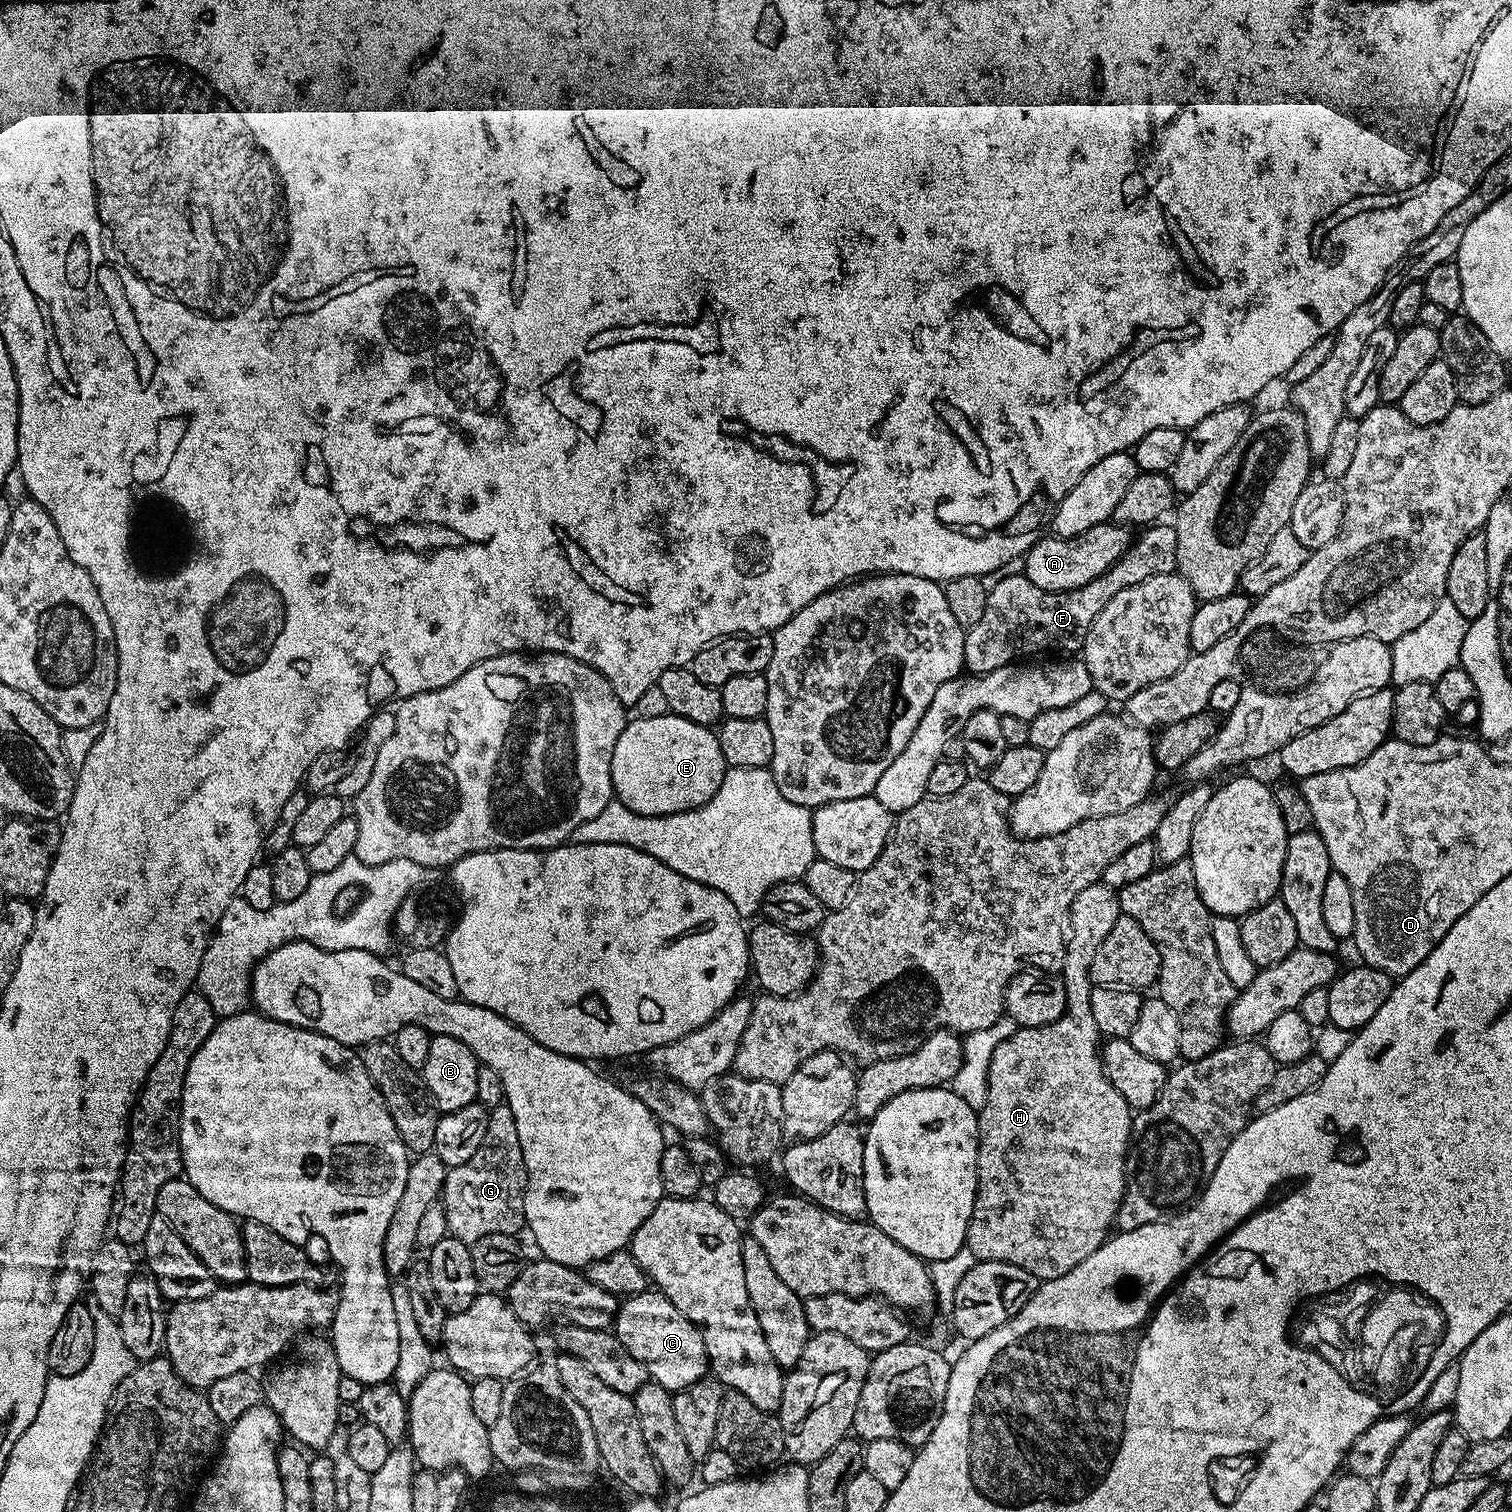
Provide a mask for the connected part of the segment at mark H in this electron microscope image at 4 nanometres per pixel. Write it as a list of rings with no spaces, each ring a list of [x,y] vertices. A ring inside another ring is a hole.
[[[1065,1014],[1059,1016],[1054,1022],[1043,1024],[1037,1028],[1017,1027],[1014,1034],[1010,1034],[996,1047],[988,1066],[988,1093],[986,1102],[978,1109],[980,1122],[980,1149],[976,1159],[976,1197],[974,1198],[974,1210],[968,1223],[967,1246],[975,1254],[977,1261],[993,1260],[994,1262],[1006,1262],[1034,1274],[1037,1281],[1062,1278],[1078,1262],[1090,1258],[1094,1250],[1104,1245],[1109,1239],[1110,1231],[1116,1222],[1116,1216],[1120,1213],[1120,1204],[1124,1201],[1124,1193],[1130,1179],[1130,1141],[1132,1139],[1133,1109],[1128,1107],[1126,1098],[1114,1090],[1104,1072],[1102,1052],[1096,1048],[1098,1033],[1094,1018],[1087,1014],[1071,1016]]]

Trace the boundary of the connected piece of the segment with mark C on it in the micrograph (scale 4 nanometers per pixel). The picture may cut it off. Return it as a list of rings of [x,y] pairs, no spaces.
[[[649,1290],[627,1297],[614,1316],[614,1335],[646,1366],[649,1377],[670,1393],[689,1388],[709,1375],[710,1365],[702,1334],[695,1324],[682,1314],[659,1291]]]

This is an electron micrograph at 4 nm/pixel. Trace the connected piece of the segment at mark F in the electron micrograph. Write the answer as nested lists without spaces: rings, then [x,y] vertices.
[[[1157,522],[1145,527],[1140,537],[1133,539],[1122,554],[1122,558],[1112,568],[1107,568],[1094,582],[1081,588],[1072,588],[1069,592],[1047,592],[1034,582],[1030,582],[1023,574],[1016,576],[1001,575],[995,585],[988,590],[988,601],[982,618],[973,628],[967,629],[964,637],[964,668],[972,674],[983,674],[1001,668],[1007,664],[1019,661],[1021,658],[1032,658],[1035,652],[1044,652],[1047,648],[1057,648],[1060,654],[1076,654],[1083,649],[1084,639],[1098,614],[1102,614],[1102,606],[1118,594],[1118,590],[1126,590],[1126,586],[1134,586],[1151,576],[1170,574],[1177,571],[1176,559],[1178,558],[1178,534],[1175,527],[1168,522]]]

